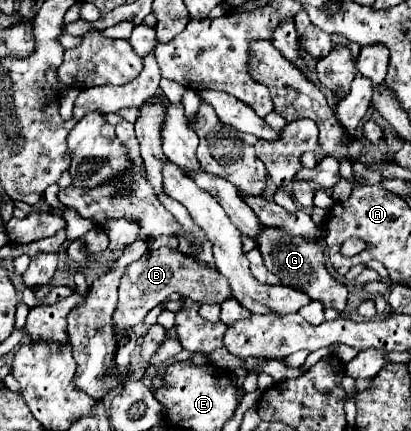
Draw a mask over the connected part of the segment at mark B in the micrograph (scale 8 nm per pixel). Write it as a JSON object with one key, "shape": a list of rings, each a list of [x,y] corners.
{"shape":[[[161,247],[157,251],[149,249],[139,261],[131,263],[119,285],[119,305],[113,313],[115,341],[117,347],[129,341],[129,331],[143,321],[147,311],[167,299],[171,293],[179,293],[181,297],[189,297],[199,303],[223,303],[231,297],[231,287],[225,275],[219,275],[217,267],[203,267],[199,259],[187,259],[187,255],[179,255],[179,251],[171,251],[169,247]]]}

